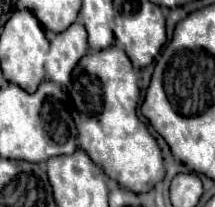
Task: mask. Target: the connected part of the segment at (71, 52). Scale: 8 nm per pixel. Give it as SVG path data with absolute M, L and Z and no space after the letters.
M74 22L66 32L54 34L50 40L50 52L46 60L46 74L52 82L66 84L70 80L76 62L86 54L88 40L82 22Z

